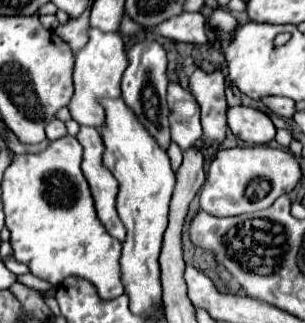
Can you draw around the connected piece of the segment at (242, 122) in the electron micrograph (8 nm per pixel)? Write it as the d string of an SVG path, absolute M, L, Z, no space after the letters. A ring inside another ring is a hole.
M234 106L228 110L228 128L230 132L246 142L246 144L268 144L274 134L276 128L272 126L270 118L256 108L250 106Z

